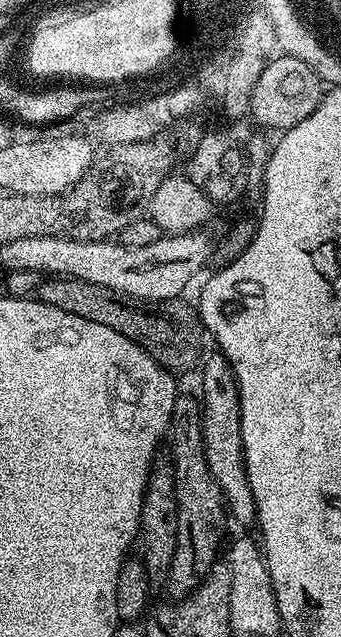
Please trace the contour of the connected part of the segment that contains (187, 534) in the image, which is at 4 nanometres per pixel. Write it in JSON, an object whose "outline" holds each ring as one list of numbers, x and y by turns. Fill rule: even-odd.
{"outline":[[177,396,166,434,167,440,169,442,172,440,170,464,174,475,174,483,176,484,176,510,178,511,176,550,172,560,172,569,168,572,166,589,167,592,172,592,176,596,173,598,176,599,183,598,185,595,194,592,204,582,205,577,208,575,208,570,218,559,219,553,216,552,220,549,220,540,224,537,224,521,226,522,226,509,222,504,220,488,214,479,214,475,210,475,210,467,206,463,206,455,204,454,204,440,202,439,202,427,200,426,202,405,195,396,193,397]]}

